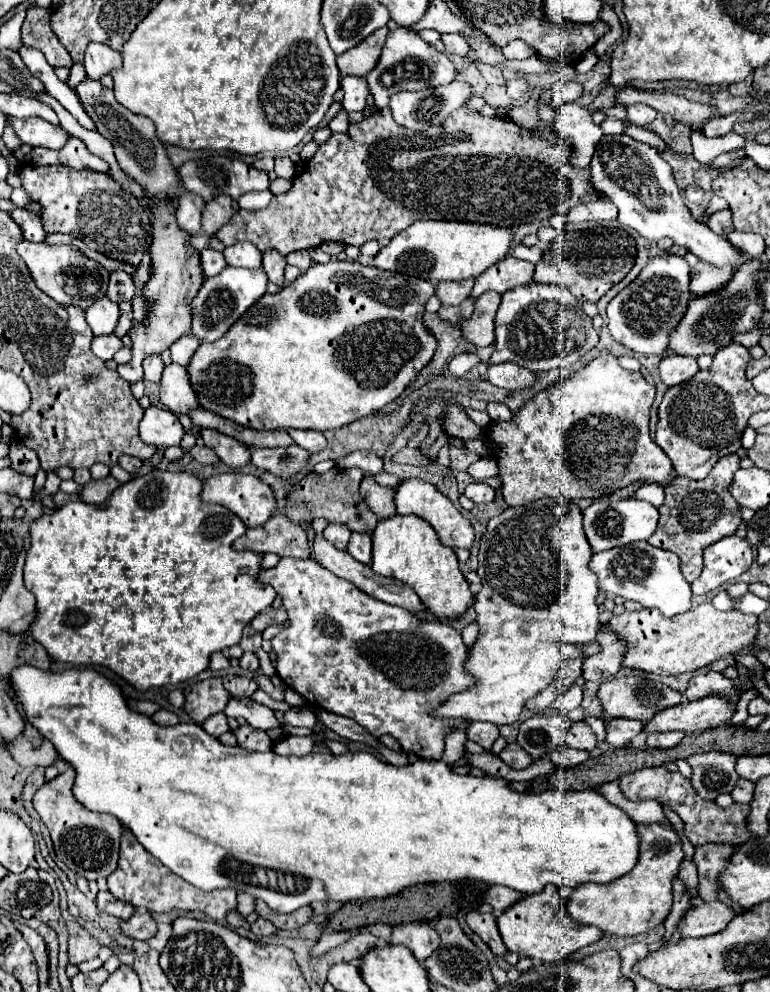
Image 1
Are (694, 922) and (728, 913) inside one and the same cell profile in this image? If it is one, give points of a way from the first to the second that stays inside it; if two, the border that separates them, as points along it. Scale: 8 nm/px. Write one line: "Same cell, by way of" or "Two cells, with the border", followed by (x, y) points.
Same cell, by way of (711, 918)

